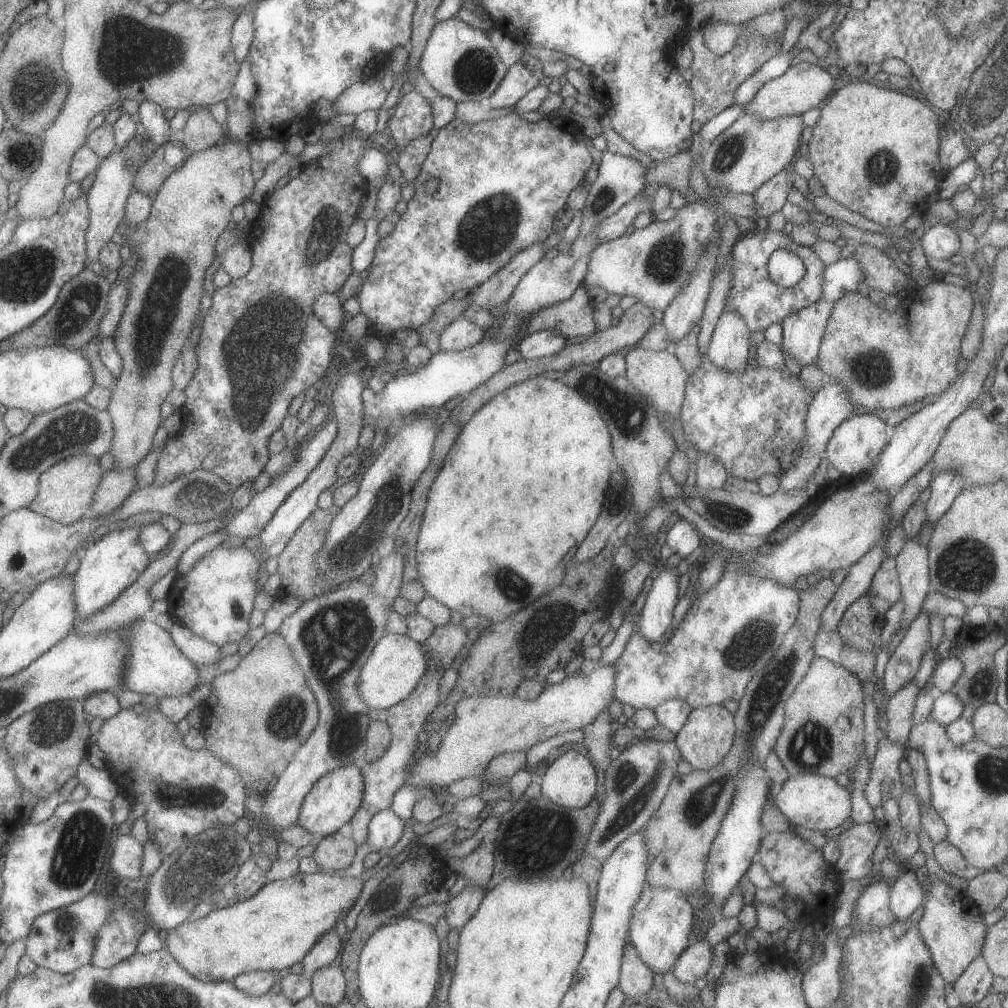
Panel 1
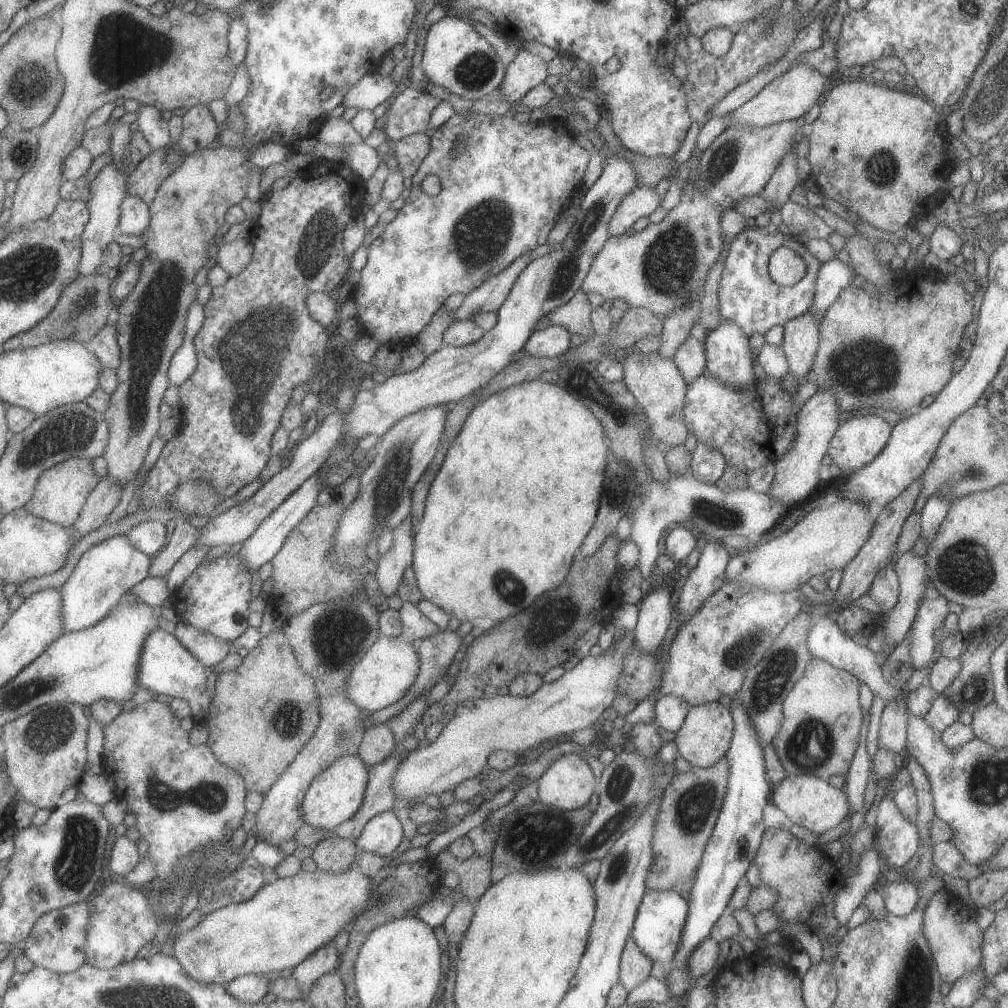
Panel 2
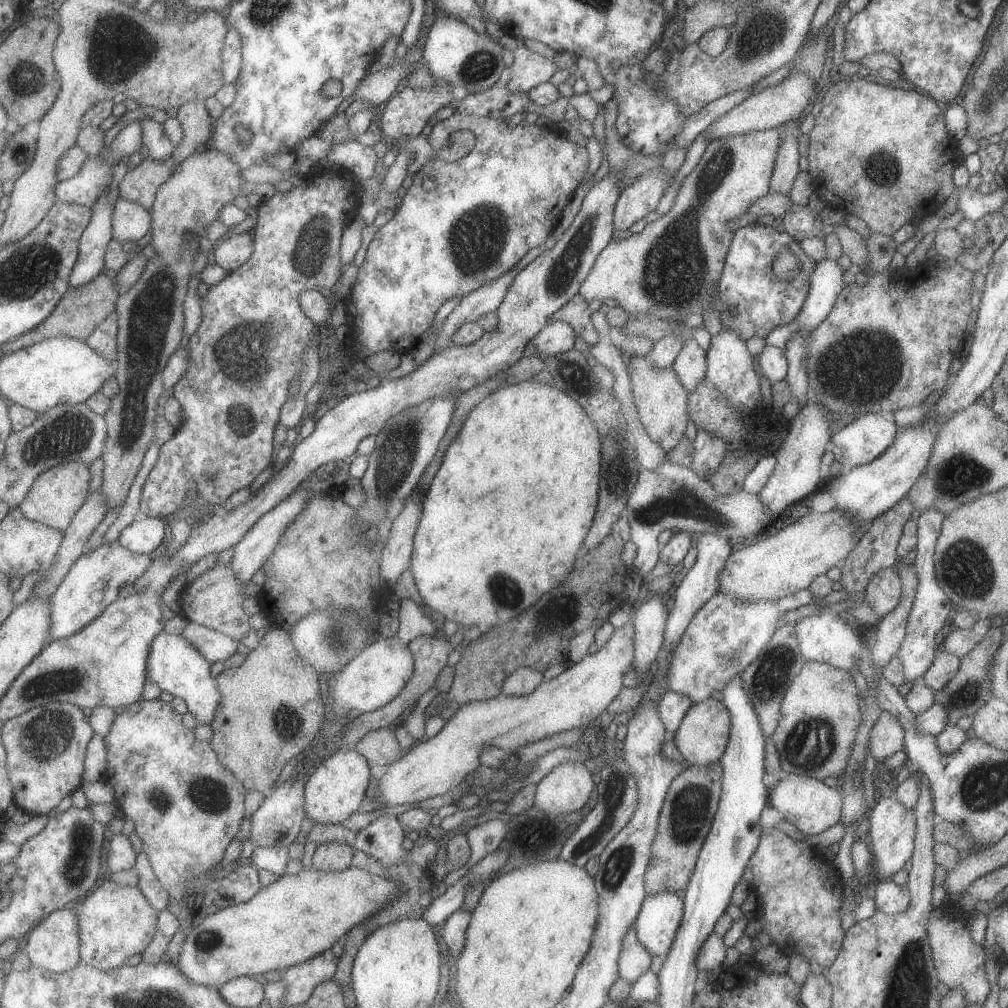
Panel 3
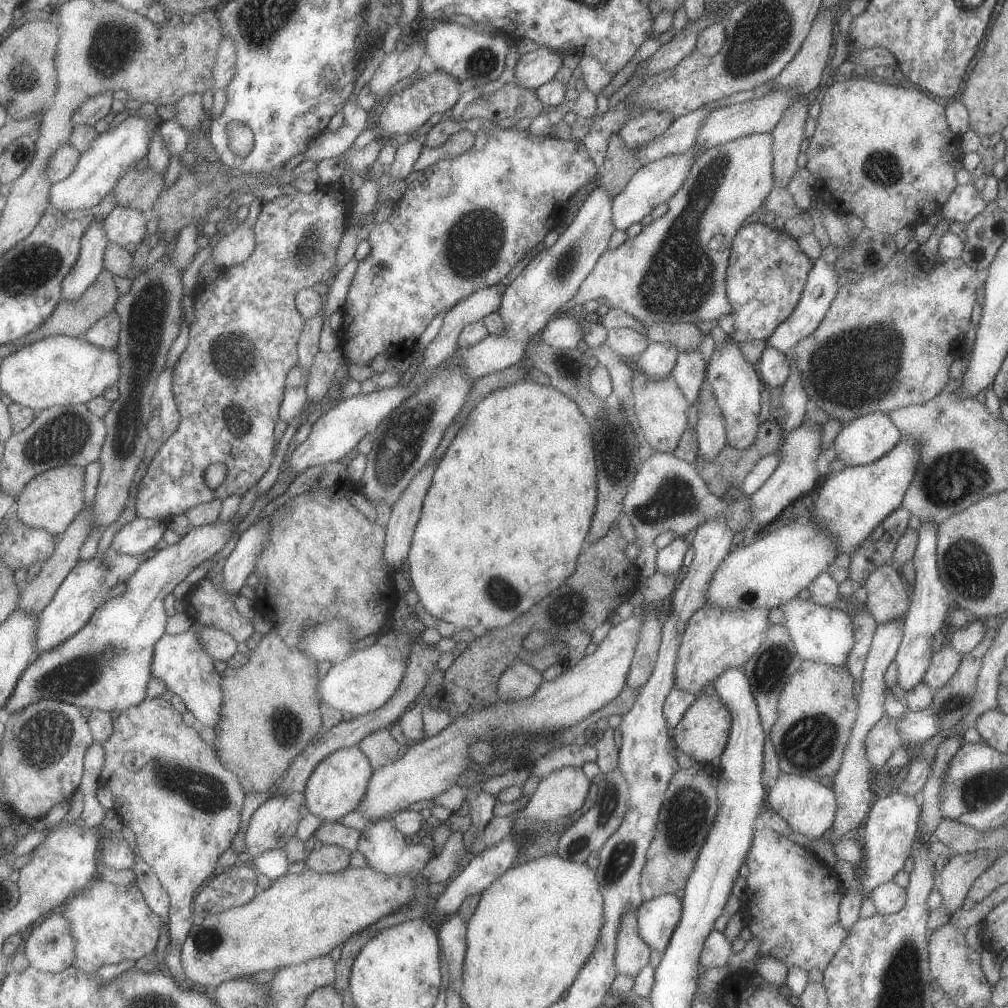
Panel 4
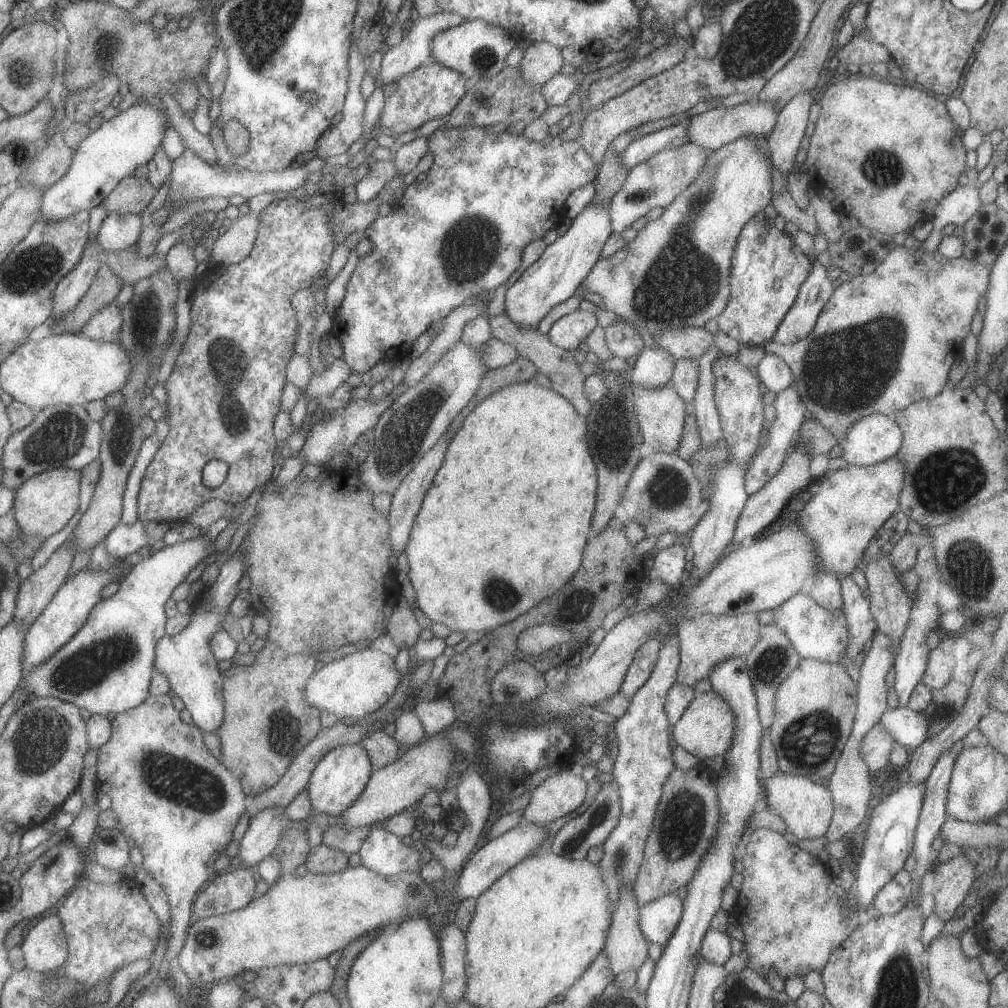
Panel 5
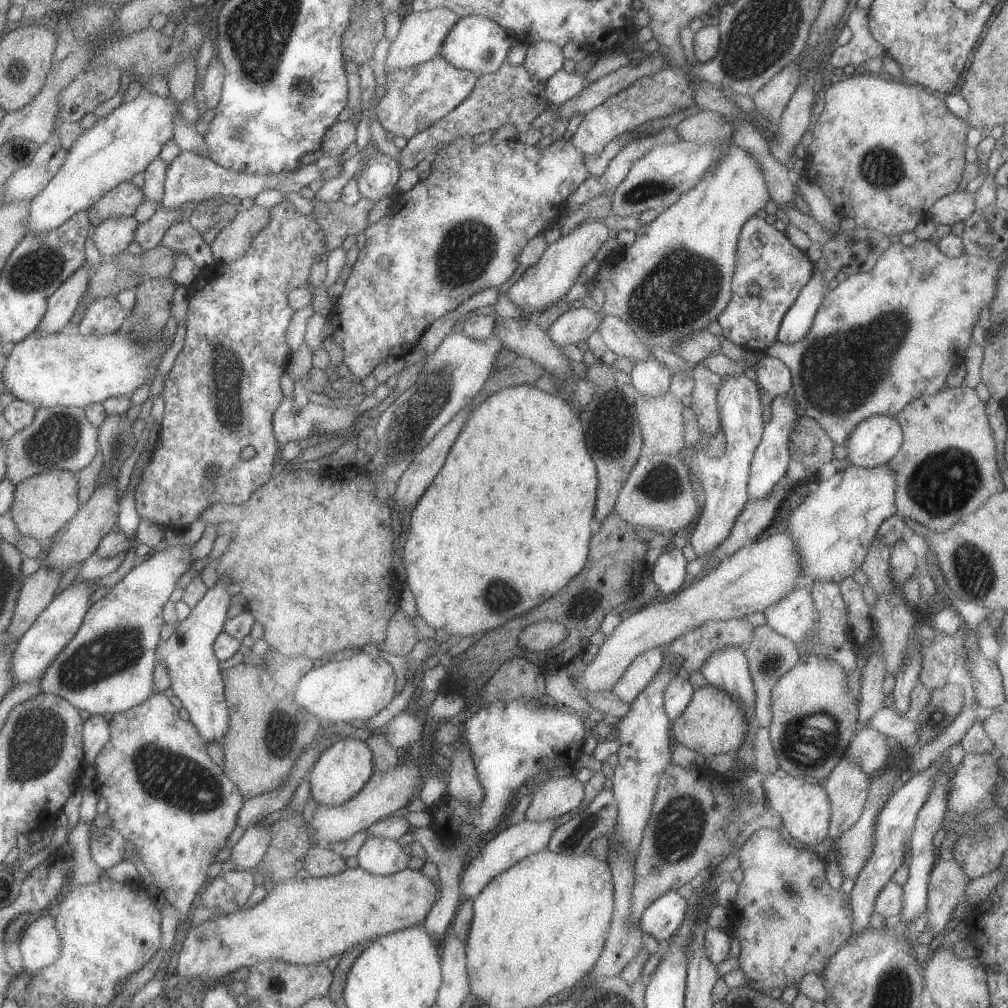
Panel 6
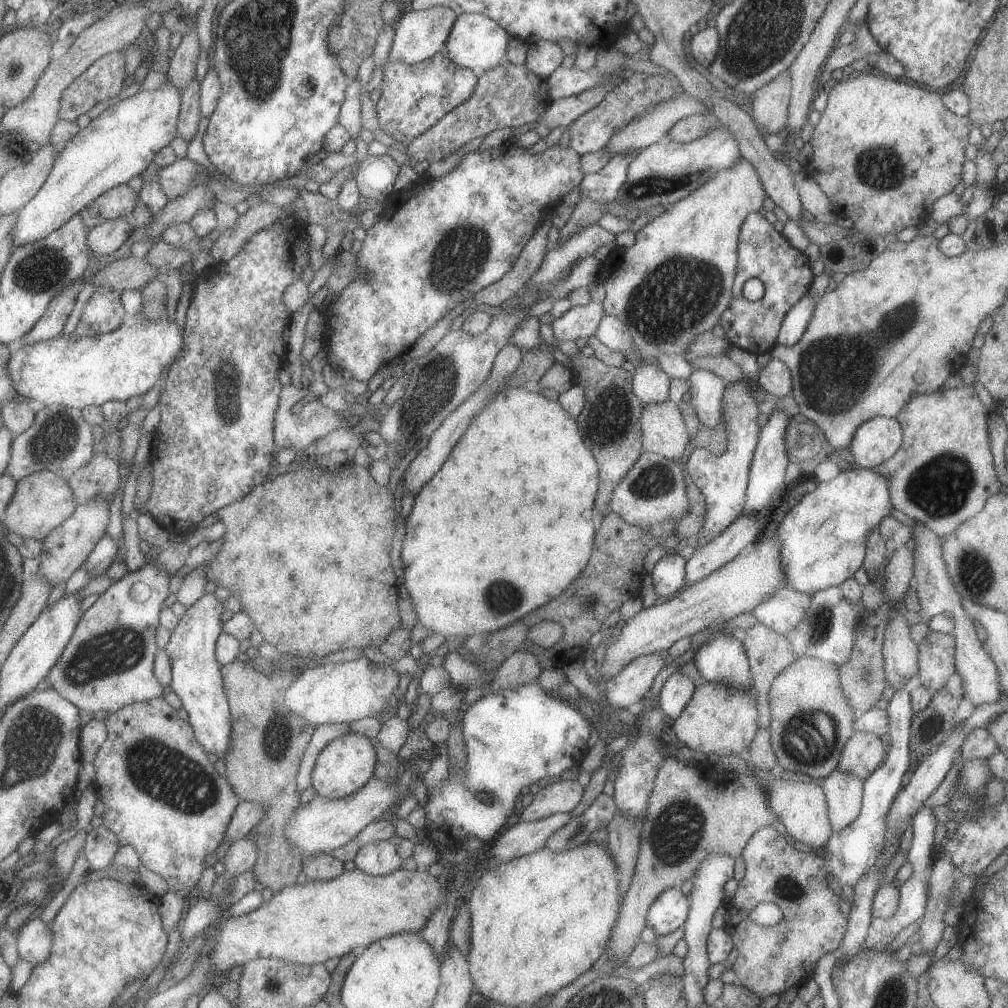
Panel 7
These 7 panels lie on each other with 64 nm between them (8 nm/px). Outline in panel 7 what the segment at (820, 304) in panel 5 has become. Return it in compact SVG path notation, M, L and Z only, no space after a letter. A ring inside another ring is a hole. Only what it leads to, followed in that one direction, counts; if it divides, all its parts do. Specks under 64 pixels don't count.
M811 290L803 298L800 298L800 301L784 318L777 338L778 344L792 347L802 339L817 303L818 299L815 298L815 295L811 294Z

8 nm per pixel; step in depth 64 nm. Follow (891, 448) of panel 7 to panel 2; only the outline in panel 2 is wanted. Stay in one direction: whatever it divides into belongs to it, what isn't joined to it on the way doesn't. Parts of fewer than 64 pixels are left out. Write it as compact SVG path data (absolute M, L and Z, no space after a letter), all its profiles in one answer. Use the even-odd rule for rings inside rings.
M874 413L849 415L846 421L839 425L832 440L828 455L844 475L870 464L886 446L893 430L893 421L888 421Z

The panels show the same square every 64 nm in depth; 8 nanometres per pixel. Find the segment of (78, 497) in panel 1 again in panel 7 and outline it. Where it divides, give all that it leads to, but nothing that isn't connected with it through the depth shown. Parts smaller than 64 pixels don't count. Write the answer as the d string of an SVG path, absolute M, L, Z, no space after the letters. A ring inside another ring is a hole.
M43 471L19 481L17 494L9 505L3 522L12 533L44 542L56 528L75 515L78 508L74 490L67 482L67 473Z

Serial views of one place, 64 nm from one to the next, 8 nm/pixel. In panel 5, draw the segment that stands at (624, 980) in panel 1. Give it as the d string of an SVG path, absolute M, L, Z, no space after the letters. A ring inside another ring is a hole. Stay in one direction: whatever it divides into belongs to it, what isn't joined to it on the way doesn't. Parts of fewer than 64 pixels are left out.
M630 884L620 888L620 900L612 914L607 934L606 958L616 976L629 970L638 970L648 956L648 941L640 928L639 906L635 890Z

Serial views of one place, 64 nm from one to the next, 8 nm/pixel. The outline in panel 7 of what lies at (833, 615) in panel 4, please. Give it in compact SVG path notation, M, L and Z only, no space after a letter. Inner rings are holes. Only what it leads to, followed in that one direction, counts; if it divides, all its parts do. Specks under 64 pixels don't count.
M783 587L770 594L770 597L758 604L751 613L758 623L785 636L805 619L811 606L811 598Z

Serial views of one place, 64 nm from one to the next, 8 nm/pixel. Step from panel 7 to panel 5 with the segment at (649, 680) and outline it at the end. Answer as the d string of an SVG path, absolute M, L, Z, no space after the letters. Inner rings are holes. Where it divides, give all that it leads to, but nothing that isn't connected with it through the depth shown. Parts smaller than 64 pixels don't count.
M658 637L650 638L635 653L634 662L631 664L630 670L627 671L623 686L620 687L620 693L624 694L624 696L631 699L636 695L636 692L640 691L640 688L644 687L656 666L661 641L662 639Z

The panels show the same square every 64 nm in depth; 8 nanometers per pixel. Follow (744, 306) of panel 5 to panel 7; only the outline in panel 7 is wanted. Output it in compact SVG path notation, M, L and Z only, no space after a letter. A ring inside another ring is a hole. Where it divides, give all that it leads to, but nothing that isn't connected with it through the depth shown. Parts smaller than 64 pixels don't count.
M758 211L745 217L739 233L737 254L733 298L719 324L726 332L726 340L730 344L756 356L771 353L778 344L777 338L784 318L813 284L815 276L811 272L809 258L791 246L783 234ZM750 278L760 279L766 287L766 294L757 302L749 302L743 296L743 285Z

